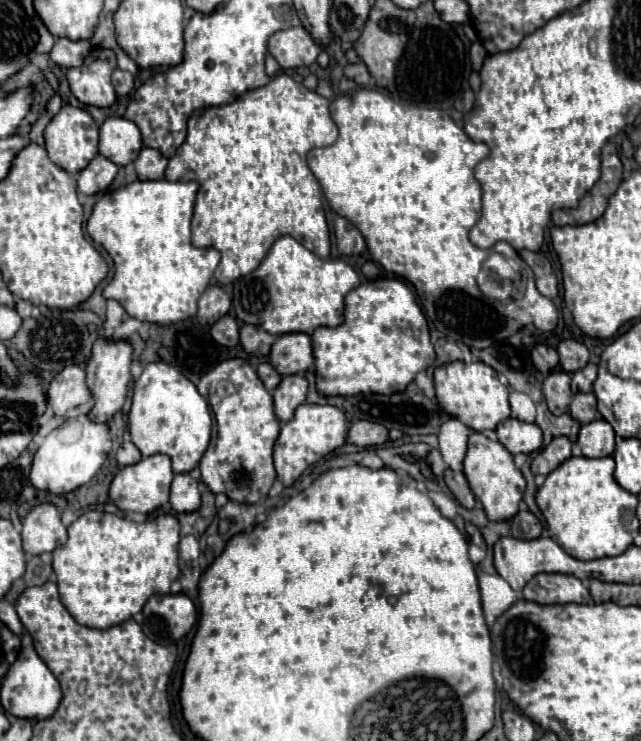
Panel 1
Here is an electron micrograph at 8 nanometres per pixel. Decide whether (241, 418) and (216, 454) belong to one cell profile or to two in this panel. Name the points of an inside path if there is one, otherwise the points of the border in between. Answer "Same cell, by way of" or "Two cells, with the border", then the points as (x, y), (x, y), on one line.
Same cell, by way of (229, 434)

